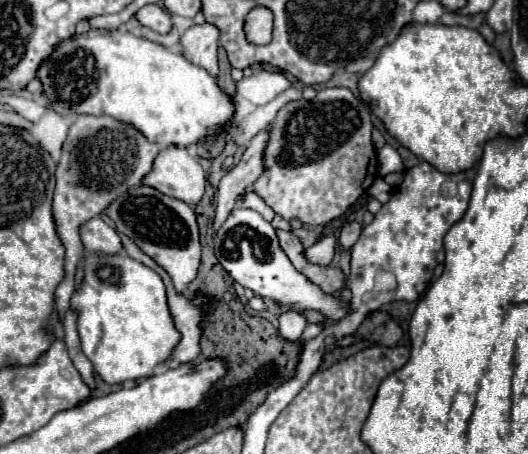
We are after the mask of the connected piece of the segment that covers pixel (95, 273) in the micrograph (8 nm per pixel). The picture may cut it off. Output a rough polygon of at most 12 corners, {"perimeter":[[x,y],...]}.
{"perimeter":[[84,253],[70,299],[110,385],[150,377],[180,341],[160,275]]}

